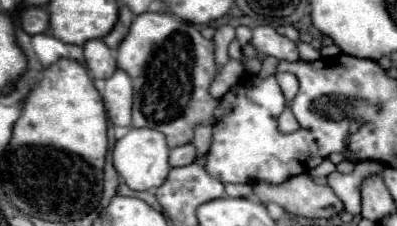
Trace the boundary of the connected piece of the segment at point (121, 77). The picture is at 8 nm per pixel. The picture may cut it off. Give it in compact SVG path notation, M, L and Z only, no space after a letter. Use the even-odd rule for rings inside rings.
M117 69L113 77L105 81L103 91L103 103L107 109L107 115L111 123L117 127L129 127L131 125L131 103L133 103L133 87L131 77Z

